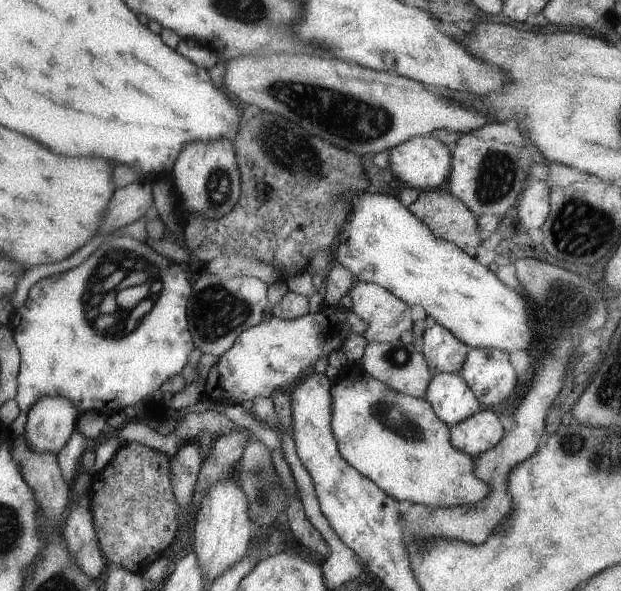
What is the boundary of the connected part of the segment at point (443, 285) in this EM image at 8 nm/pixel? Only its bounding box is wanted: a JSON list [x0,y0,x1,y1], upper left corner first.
[335,188,531,351]

